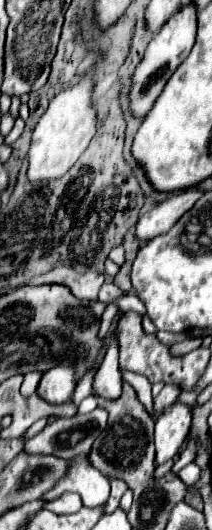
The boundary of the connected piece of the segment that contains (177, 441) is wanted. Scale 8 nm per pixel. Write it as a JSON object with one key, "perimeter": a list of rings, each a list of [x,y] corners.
{"perimeter":[[[172,404],[168,406],[160,418],[156,420],[156,466],[168,462],[174,458],[174,454],[180,450],[184,444],[188,430],[190,430],[192,414],[190,406],[184,404]]]}

